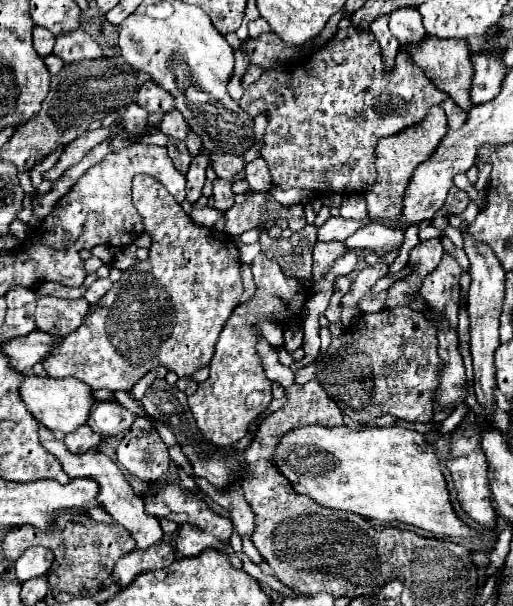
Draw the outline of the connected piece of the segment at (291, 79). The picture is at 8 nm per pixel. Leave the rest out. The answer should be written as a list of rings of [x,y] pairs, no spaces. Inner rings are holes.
[[[344,17],[338,23],[336,35],[322,49],[314,51],[304,65],[292,67],[288,71],[284,71],[284,69],[264,71],[258,81],[254,81],[250,87],[244,89],[240,105],[244,105],[244,111],[248,111],[248,115],[252,115],[252,117],[256,117],[258,113],[264,113],[264,111],[268,113],[268,127],[266,127],[266,133],[264,133],[264,149],[262,149],[260,155],[266,159],[266,163],[270,167],[274,187],[280,187],[280,189],[298,187],[298,189],[314,191],[314,193],[342,193],[342,195],[346,193],[346,195],[350,195],[350,193],[370,191],[372,183],[376,181],[376,143],[378,143],[378,139],[388,137],[388,135],[396,135],[404,127],[412,127],[412,125],[420,123],[426,117],[426,113],[432,105],[440,105],[446,99],[448,99],[448,93],[436,89],[436,85],[424,75],[424,71],[420,71],[420,67],[410,59],[410,55],[398,55],[396,57],[396,67],[392,69],[392,75],[384,75],[384,67],[380,67],[380,45],[376,43],[374,35],[366,33],[366,31],[356,31],[350,23],[350,17]]]

